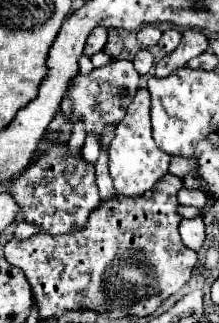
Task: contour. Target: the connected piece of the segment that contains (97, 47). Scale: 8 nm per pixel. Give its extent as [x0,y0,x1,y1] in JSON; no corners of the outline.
[84,28,106,56]

